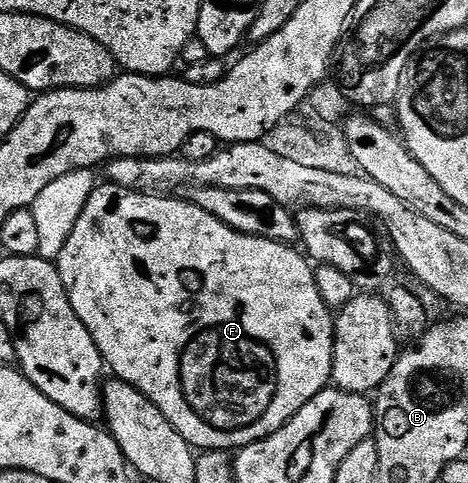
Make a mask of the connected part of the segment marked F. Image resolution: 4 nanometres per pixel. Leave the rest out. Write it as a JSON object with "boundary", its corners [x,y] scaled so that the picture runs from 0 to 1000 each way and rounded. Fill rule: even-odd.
{"boundary":[[[239,381],[209,383],[207,391],[194,398],[194,406],[186,414],[186,431],[177,431],[177,447],[169,447],[169,455],[143,497],[143,505],[135,505],[135,522],[118,538],[118,549],[126,571],[135,580],[135,596],[143,596],[143,613],[152,621],[152,638],[160,638],[160,654],[169,654],[169,663],[177,663],[186,687],[194,687],[194,704],[203,704],[203,712],[216,731],[216,743],[224,749],[226,760],[235,768],[244,766],[250,772],[244,776],[256,789],[280,795],[291,807],[306,812],[306,820],[314,820],[314,828],[323,828],[323,836],[331,836],[331,845],[340,845],[340,853],[348,853],[348,861],[357,861],[357,870],[370,880],[374,894],[382,894],[382,903],[391,903],[391,911],[400,911],[415,934],[476,932],[504,936],[517,923],[532,923],[541,915],[562,913],[571,901],[583,899],[598,882],[611,882],[639,853],[639,845],[647,845],[647,836],[662,832],[684,807],[692,807],[705,797],[712,781],[716,650],[714,644],[703,640],[701,629],[690,621],[690,613],[682,613],[682,588],[673,588],[673,571],[669,569],[671,553],[665,549],[662,536],[641,516],[628,513],[613,501],[590,501],[588,497],[571,497],[553,489],[528,489],[519,480],[502,480],[502,472],[476,464],[476,455],[459,455],[459,447],[451,447],[451,439],[434,439],[434,431],[425,431],[412,418],[397,418],[385,408],[378,408],[380,412],[370,408],[378,406],[346,406],[335,398],[274,393],[261,385],[244,385]]]}

